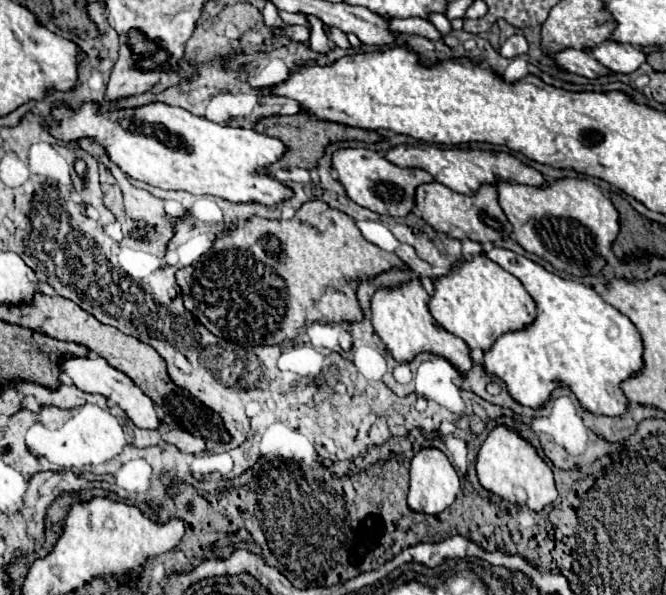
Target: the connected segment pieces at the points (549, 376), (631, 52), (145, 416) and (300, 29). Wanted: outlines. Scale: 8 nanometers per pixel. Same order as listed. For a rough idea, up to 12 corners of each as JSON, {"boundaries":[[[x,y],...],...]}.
{"boundaries":[[[499,246],[537,304],[485,354],[521,406],[569,388],[623,416],[643,370],[629,318],[593,288]],[[607,40],[589,54],[609,70],[631,74],[645,52]],[[97,354],[65,358],[83,392],[105,396],[139,428],[157,430],[153,400]],[[283,26],[273,34],[285,36],[291,42],[309,44],[307,26]]]}

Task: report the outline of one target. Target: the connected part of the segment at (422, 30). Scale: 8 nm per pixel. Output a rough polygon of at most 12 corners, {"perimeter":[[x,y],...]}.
{"perimeter":[[423,18],[389,20],[391,30],[441,40],[437,28]]}

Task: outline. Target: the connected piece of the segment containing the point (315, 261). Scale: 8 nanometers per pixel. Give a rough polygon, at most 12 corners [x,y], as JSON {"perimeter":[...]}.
{"perimeter":[[319,200],[251,218],[175,274],[243,348],[361,322],[397,254]]}

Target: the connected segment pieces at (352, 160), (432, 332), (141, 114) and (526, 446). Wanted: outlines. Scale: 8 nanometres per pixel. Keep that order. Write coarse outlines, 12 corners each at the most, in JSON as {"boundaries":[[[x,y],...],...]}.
{"boundaries":[[[367,148],[333,154],[347,196],[403,218],[415,188],[435,180]],[[419,280],[377,290],[371,322],[397,362],[469,372],[467,344],[437,324]],[[161,102],[79,112],[51,134],[95,138],[163,190],[275,208],[277,138]],[[495,426],[477,454],[485,490],[541,512],[557,500],[551,468]]]}

